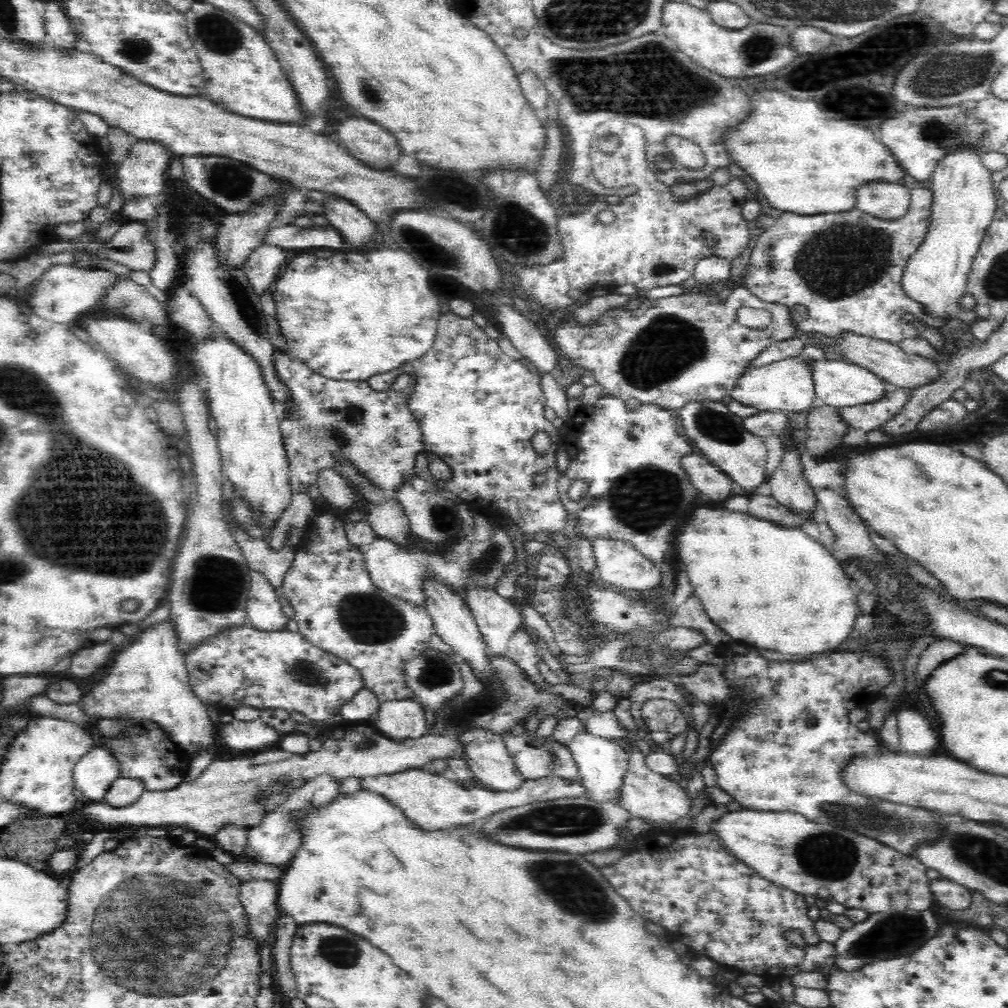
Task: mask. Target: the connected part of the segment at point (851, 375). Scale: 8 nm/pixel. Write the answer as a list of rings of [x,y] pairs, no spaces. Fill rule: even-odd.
[[[828,357],[822,361],[812,362],[812,375],[819,403],[838,408],[880,402],[897,388],[856,364],[844,360],[828,360]]]

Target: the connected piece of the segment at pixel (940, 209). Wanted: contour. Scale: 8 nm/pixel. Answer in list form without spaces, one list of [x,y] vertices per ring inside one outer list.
[[[960,149],[957,153],[947,154],[932,173],[933,203],[928,234],[918,250],[908,258],[901,280],[904,293],[913,301],[920,303],[928,316],[954,316],[960,312],[958,298],[966,294],[968,275],[974,257],[998,210],[995,199],[996,188],[992,186],[992,171],[982,165],[982,156],[984,153],[978,153],[976,149]]]

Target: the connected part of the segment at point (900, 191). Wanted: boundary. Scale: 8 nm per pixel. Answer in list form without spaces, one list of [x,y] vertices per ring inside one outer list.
[[[870,181],[868,186],[860,186],[855,191],[856,209],[885,221],[899,220],[911,205],[909,188],[904,184]]]

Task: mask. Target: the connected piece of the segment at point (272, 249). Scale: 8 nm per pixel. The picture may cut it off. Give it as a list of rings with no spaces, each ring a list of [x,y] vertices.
[[[261,244],[244,261],[242,268],[248,277],[248,281],[250,281],[250,285],[254,287],[256,295],[268,291],[270,284],[279,278],[286,267],[286,260],[288,260],[286,253],[280,247]]]

